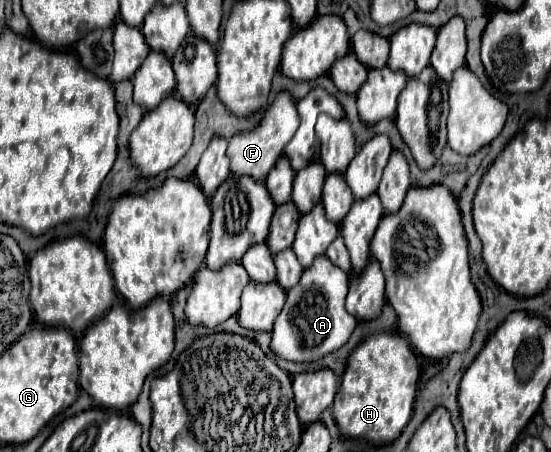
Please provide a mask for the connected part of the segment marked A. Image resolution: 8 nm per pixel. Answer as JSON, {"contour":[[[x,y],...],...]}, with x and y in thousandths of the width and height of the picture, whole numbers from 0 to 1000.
{"contour":[[[590,564],[550,600],[539,635],[521,644],[521,666],[492,737],[492,777],[532,803],[564,803],[612,777],[637,746],[648,706],[626,688],[626,648],[633,644],[633,604],[604,586]]]}

